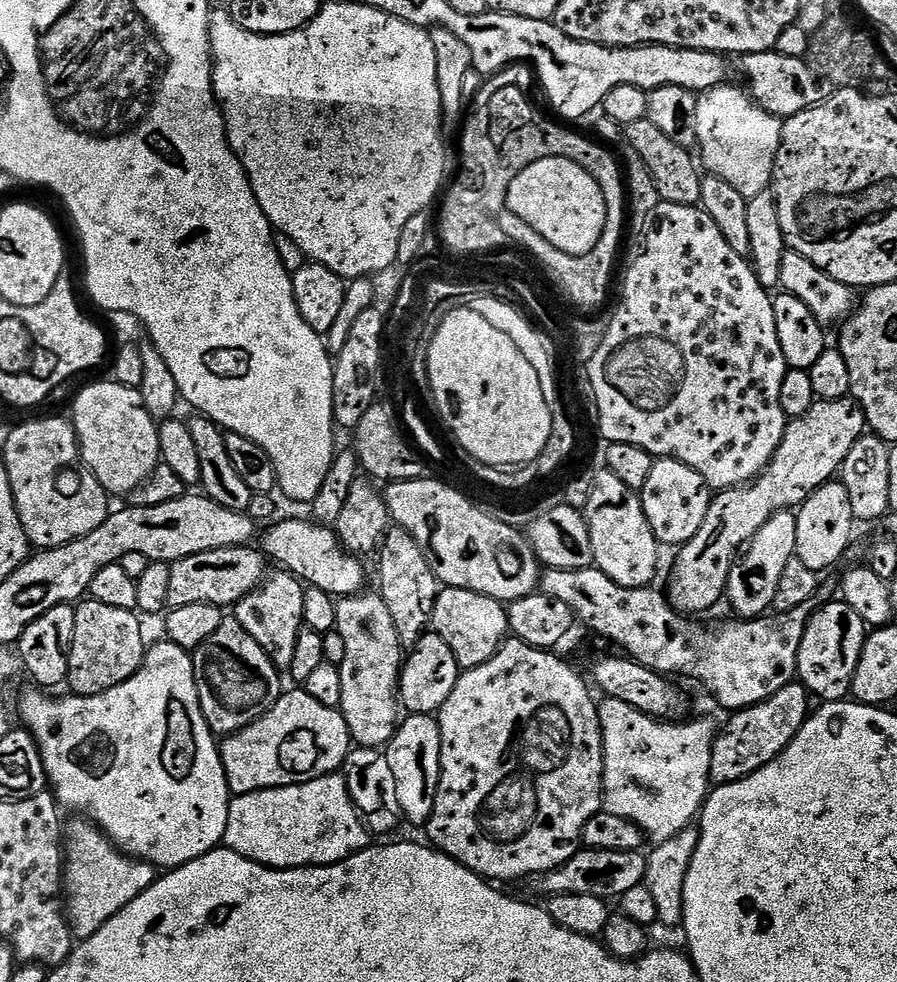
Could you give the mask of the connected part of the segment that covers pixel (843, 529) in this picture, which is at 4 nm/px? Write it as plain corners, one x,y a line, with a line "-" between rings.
841,482
824,484
806,502
801,504
796,512
798,522
798,542
796,543
795,559
805,566
810,566
817,574
824,574
827,568
832,568
848,552
852,544
852,526
854,519
850,510
850,496
847,488

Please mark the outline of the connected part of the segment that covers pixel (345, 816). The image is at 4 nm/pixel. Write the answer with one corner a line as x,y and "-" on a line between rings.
333,774
285,788
263,788
250,794
233,795
228,801
226,834
222,844
223,847
242,854
242,858
250,858
254,862
265,864
267,868
321,868
342,862
369,847
368,836
369,829
362,819
362,813
352,801
347,782
343,775

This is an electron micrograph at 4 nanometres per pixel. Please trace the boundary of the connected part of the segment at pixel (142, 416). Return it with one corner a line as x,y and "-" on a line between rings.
115,382
92,384
77,394
70,420
80,442
84,463
96,475
104,491
113,497
127,497
135,492
161,463
158,446
160,429
135,388

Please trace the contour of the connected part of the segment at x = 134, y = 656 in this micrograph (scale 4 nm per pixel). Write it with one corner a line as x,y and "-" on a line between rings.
85,598
75,605
76,617
74,618
74,638
68,655
67,687
75,695
93,696
102,694
122,682
144,665
144,628
140,625
141,617
133,610
118,610
118,606
106,606
106,602
98,602
91,598

